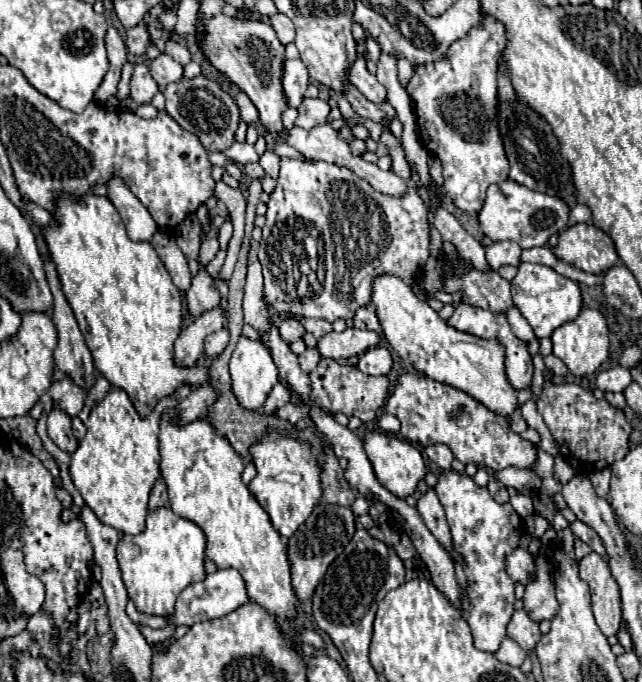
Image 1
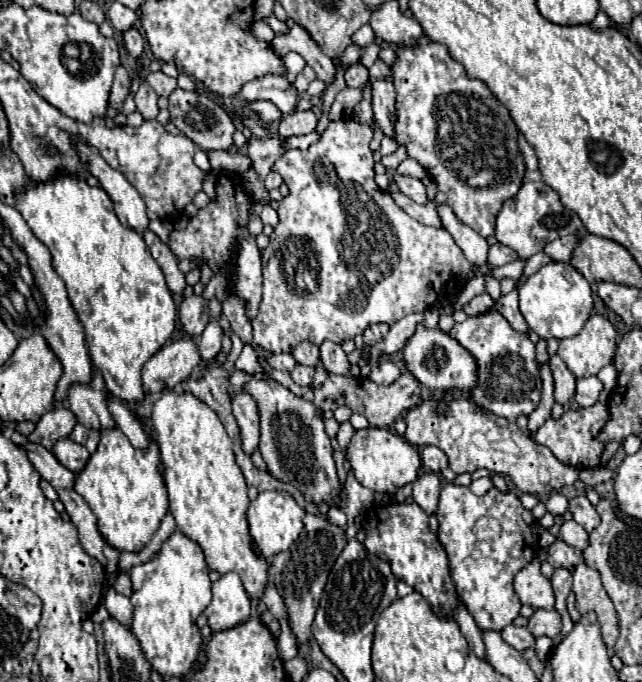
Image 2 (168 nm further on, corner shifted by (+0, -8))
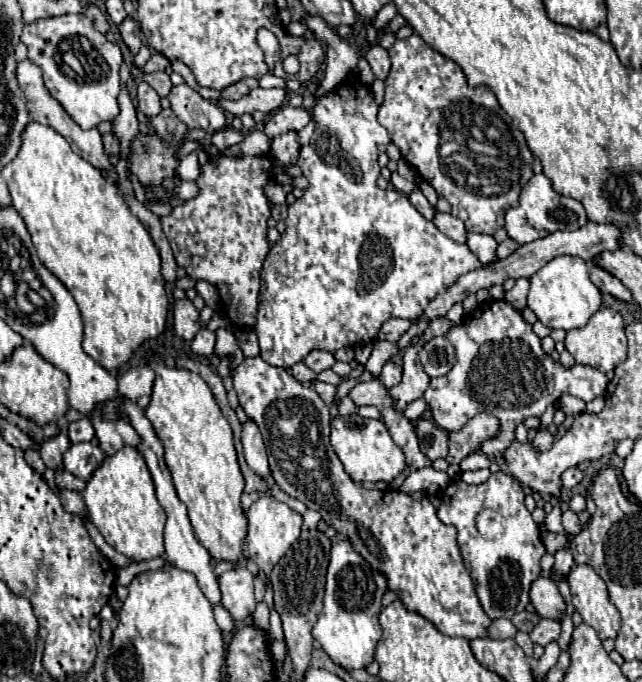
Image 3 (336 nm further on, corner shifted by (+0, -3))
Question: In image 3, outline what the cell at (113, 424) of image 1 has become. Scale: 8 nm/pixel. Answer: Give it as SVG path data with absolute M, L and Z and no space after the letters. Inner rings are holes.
M124 447L116 455L106 457L86 483L82 497L90 521L118 553L124 553L132 561L146 561L164 553L166 513L156 499L150 471L138 449Z

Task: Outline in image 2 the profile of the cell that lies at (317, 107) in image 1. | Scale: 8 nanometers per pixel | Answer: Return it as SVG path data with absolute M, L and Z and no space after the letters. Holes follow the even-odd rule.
M312 110L308 112L292 112L292 114L284 114L282 120L280 120L280 126L278 126L278 134L282 138L290 138L290 136L302 136L302 134L310 134L314 132L318 124L318 118Z

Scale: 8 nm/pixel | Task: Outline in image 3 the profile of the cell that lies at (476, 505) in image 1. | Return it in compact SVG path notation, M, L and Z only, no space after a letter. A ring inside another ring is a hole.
M502 471L490 475L490 479L482 485L468 485L462 479L454 479L442 495L438 517L440 521L450 523L458 529L462 559L476 583L476 595L482 603L484 613L490 619L512 619L518 611L524 611L530 603L530 585L540 577L540 559L546 549L540 541L538 525L524 505L524 491L520 483ZM484 509L494 509L504 517L504 533L496 539L484 539L476 529L476 515ZM512 589L518 591L516 597L512 595Z

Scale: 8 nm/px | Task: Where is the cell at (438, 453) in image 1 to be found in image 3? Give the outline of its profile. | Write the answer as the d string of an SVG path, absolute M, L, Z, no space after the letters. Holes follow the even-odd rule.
M418 419L416 421L416 435L420 443L420 451L430 459L440 459L448 455L448 431L436 427L432 419Z

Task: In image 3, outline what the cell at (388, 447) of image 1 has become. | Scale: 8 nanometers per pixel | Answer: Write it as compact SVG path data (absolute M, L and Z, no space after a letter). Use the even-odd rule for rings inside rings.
M352 413L350 417L334 417L332 419L332 435L330 443L344 463L346 473L354 481L394 481L400 471L406 467L404 453L400 447L392 441L386 425L376 419L364 419L358 413Z

